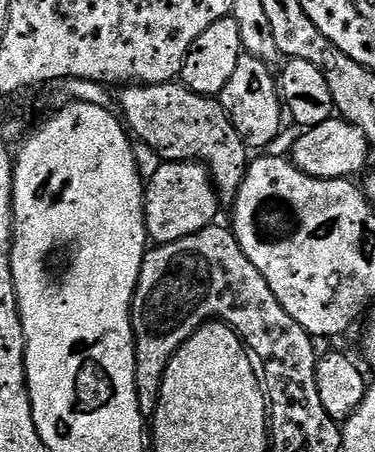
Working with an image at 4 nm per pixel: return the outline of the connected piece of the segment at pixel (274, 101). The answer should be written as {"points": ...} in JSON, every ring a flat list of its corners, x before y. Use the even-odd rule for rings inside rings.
{"points":[[243,53,240,61,236,61,236,69,232,72,228,85,224,85,220,96,222,108,230,114,236,133,240,133,240,137,250,149,269,148,266,146,276,142,278,134,282,131,284,104,275,72,270,71,273,71,271,64]]}

